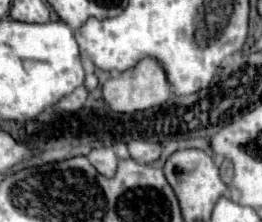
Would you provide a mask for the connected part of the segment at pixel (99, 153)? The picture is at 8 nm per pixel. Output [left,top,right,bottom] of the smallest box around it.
[88,148,118,178]

